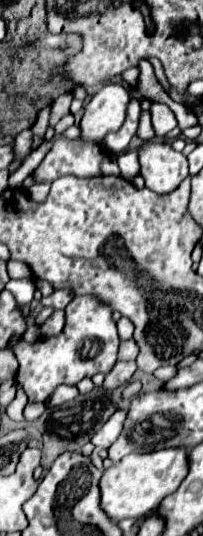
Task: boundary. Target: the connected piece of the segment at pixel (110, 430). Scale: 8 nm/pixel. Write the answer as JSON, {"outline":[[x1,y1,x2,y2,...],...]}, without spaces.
{"outline":[[117,410,105,424,103,428,91,438,91,442,97,446,97,448,109,448,117,438,119,434,123,432,123,422,127,418,127,410]]}

